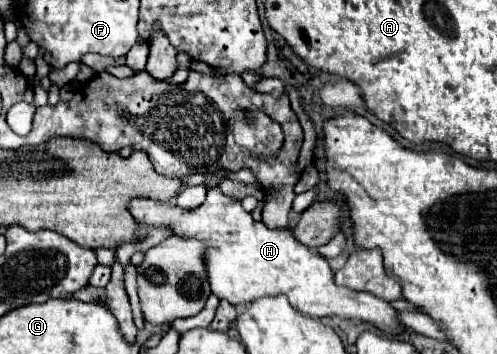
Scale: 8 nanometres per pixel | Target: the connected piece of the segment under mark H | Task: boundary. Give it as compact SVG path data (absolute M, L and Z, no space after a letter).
M210 188L206 202L192 212L186 212L174 204L162 204L148 198L132 200L128 204L128 210L144 224L170 226L178 236L196 236L200 240L206 240L208 280L212 292L220 300L228 300L236 306L240 302L252 302L262 296L286 294L292 306L302 314L318 318L340 316L348 320L364 320L390 334L402 334L406 330L400 320L400 312L392 308L392 304L368 292L356 292L344 286L336 286L334 270L324 256L320 256L314 248L298 242L290 228L272 230L264 222L252 220L251 213L244 210L238 200L224 196L219 188Z

